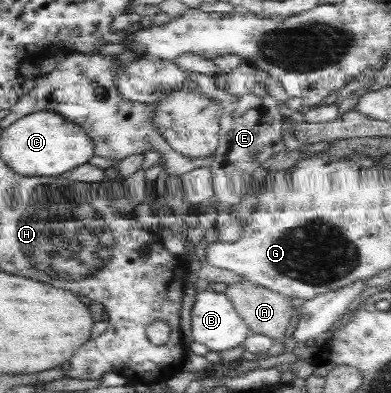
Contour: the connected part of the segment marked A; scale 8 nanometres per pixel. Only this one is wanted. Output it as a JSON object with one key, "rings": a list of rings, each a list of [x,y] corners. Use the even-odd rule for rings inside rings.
{"rings":[[[243,279],[242,281],[227,283],[223,290],[227,299],[231,301],[231,305],[239,314],[240,319],[249,328],[250,333],[258,333],[268,335],[272,340],[280,339],[284,336],[292,318],[291,299],[270,289],[258,286],[252,281]]]}

